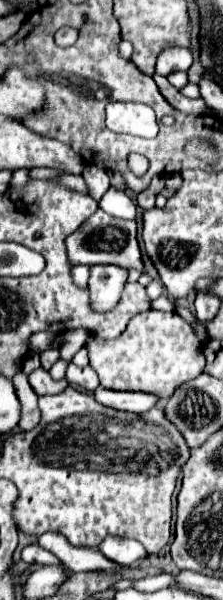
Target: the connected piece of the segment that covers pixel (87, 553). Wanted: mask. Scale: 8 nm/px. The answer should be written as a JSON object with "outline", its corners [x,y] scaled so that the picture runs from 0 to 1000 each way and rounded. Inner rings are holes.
{"outline":[[[206,888],[170,898],[179,912],[242,922],[314,952],[475,952],[484,958],[511,958],[547,942],[493,935],[475,925],[457,925],[439,915],[386,915],[386,912],[332,912],[314,908],[278,892]]]}

